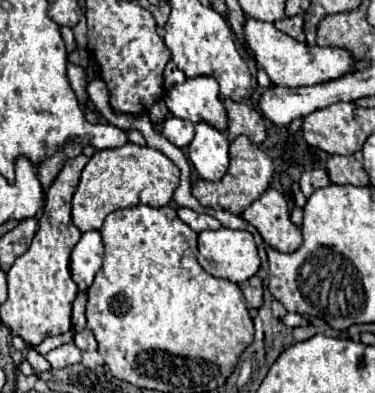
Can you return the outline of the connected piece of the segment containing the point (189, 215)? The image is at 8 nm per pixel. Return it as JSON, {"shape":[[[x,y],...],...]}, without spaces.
{"shape":[[[178,208],[178,216],[182,222],[186,222],[194,232],[202,232],[202,230],[218,230],[222,224],[210,216],[210,214],[198,214],[192,208]]]}

